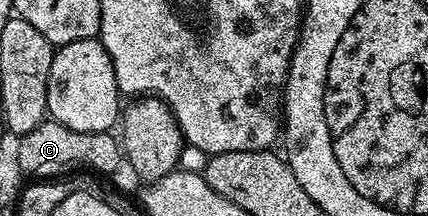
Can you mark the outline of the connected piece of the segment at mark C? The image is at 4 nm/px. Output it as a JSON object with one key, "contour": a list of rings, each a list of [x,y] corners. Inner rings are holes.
{"contour":[[[44,121],[37,125],[28,135],[20,138],[18,160],[24,176],[34,177],[39,181],[55,181],[66,171],[79,173],[82,167],[88,167],[96,176],[111,175],[124,162],[125,156],[118,138],[114,139],[111,131],[101,133],[77,133],[54,121]],[[96,171],[96,172],[95,172]]]}

